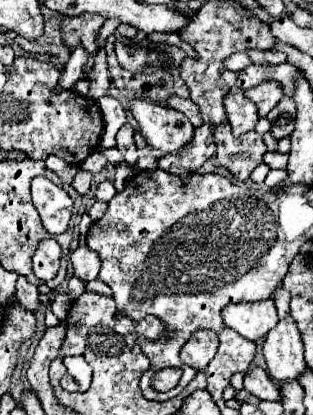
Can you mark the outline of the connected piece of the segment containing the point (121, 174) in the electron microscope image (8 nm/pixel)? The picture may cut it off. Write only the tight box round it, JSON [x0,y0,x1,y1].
[114,161,134,191]

